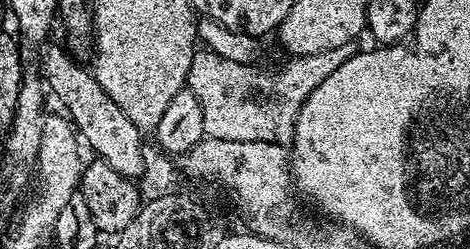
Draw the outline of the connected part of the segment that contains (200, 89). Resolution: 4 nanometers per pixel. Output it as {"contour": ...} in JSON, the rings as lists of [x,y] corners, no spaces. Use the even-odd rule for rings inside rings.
{"contour":[[[355,42],[344,44],[343,47],[332,48],[316,55],[306,55],[287,58],[277,71],[264,69],[256,65],[248,65],[236,59],[230,59],[214,51],[202,48],[195,50],[193,63],[190,65],[187,77],[187,88],[191,89],[200,100],[201,114],[204,117],[206,137],[229,139],[232,142],[268,142],[289,146],[294,139],[295,123],[302,105],[312,93],[337,67],[342,67],[348,59],[355,56],[358,47]],[[261,95],[262,99],[251,99]]]}

